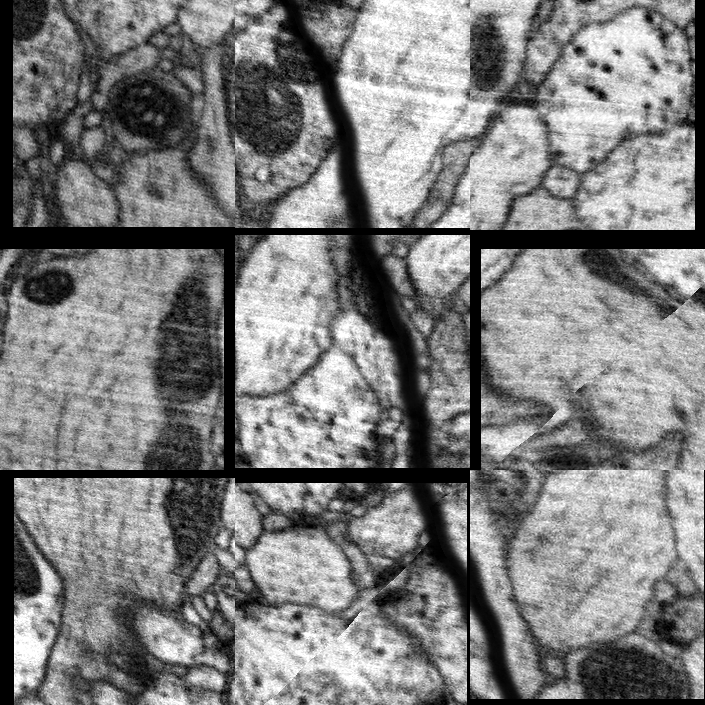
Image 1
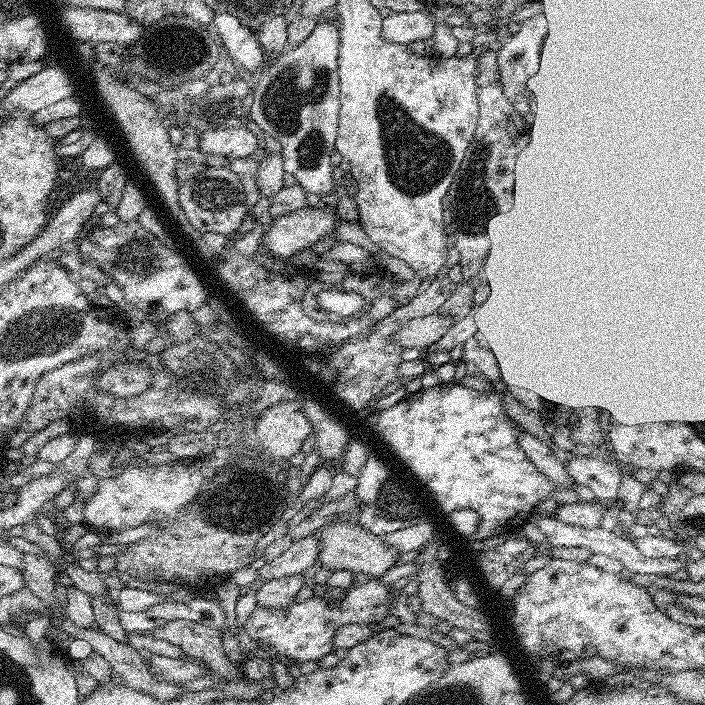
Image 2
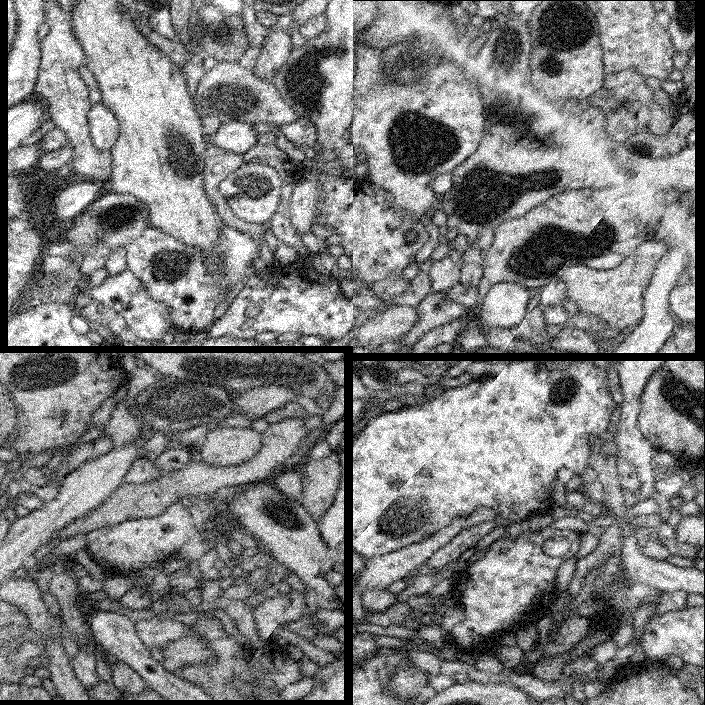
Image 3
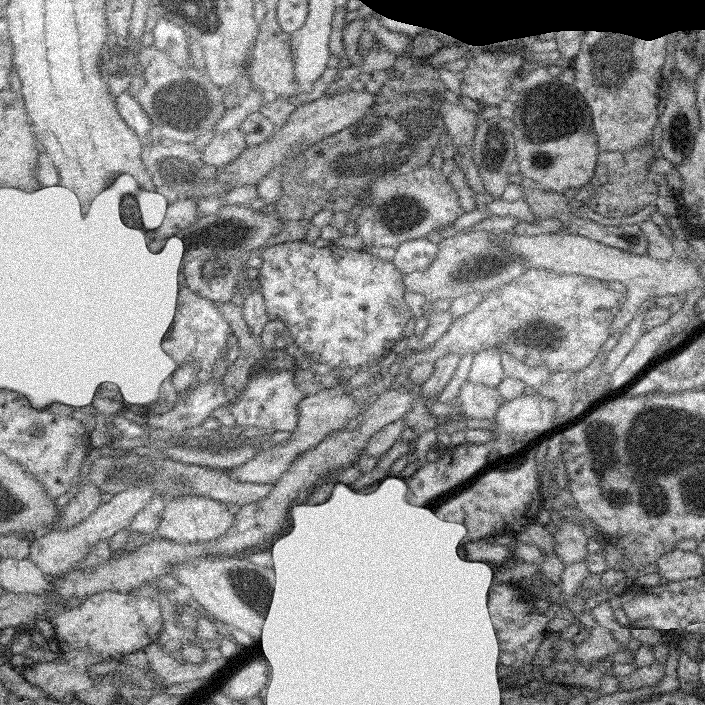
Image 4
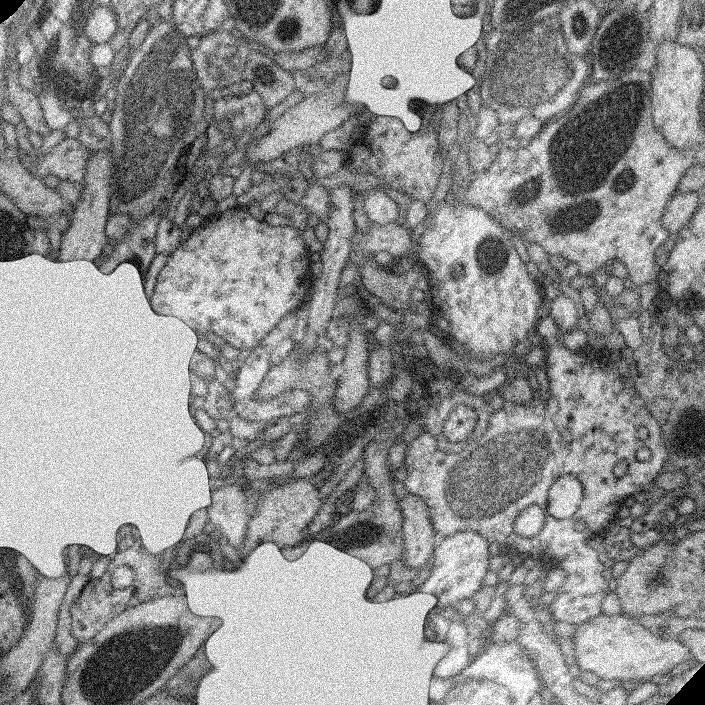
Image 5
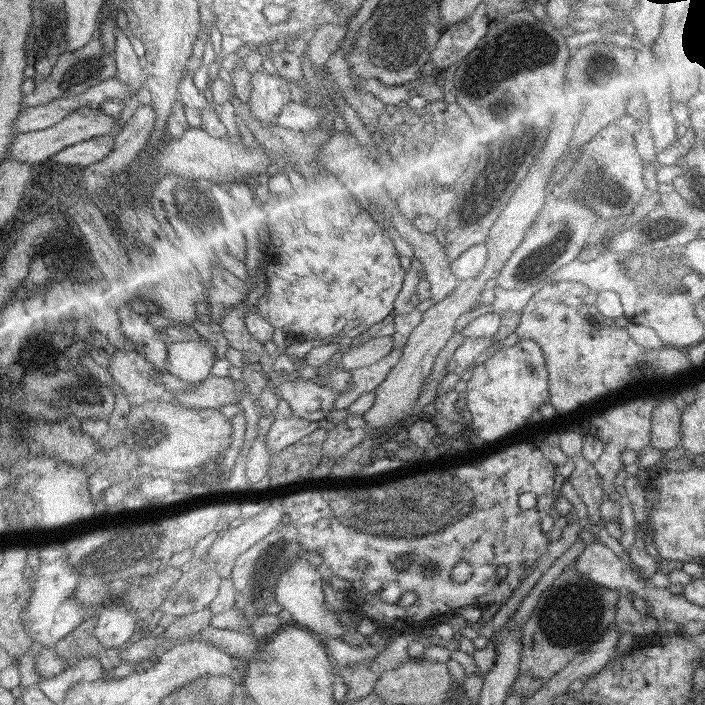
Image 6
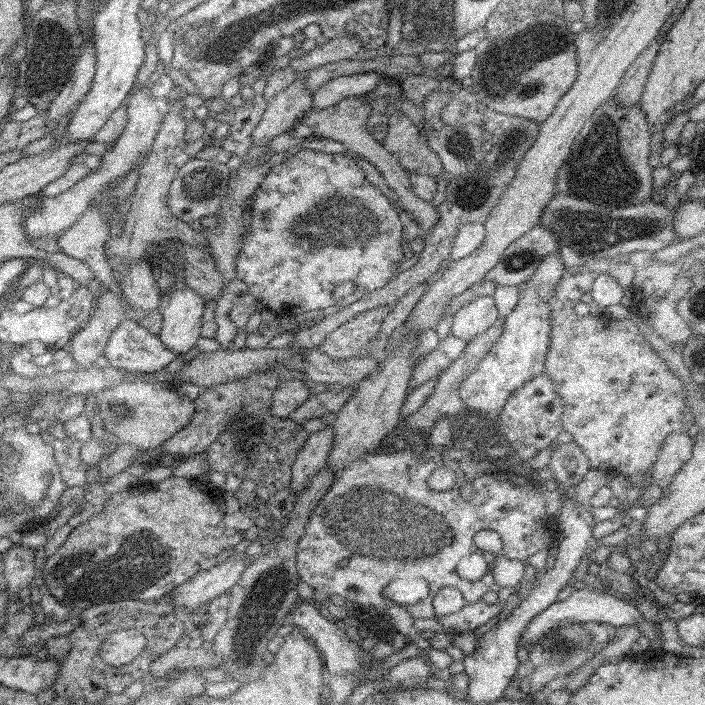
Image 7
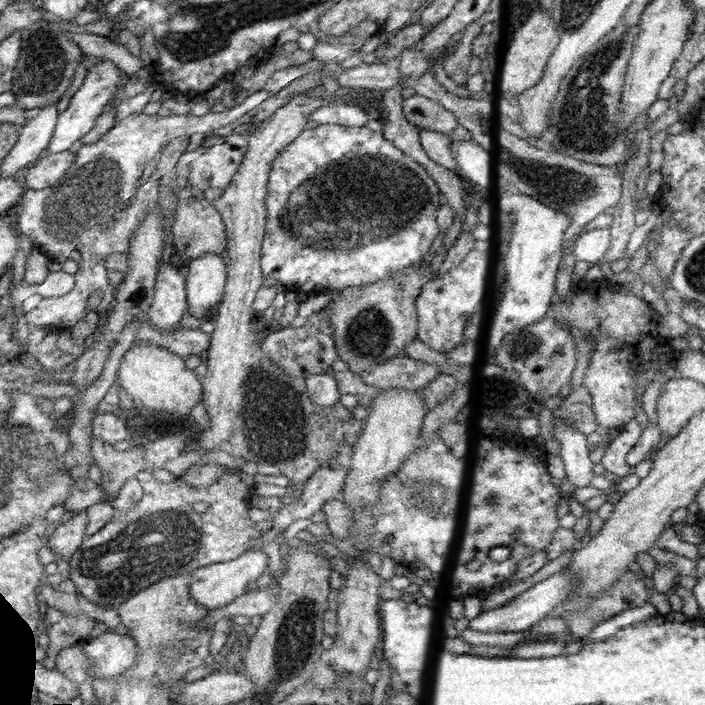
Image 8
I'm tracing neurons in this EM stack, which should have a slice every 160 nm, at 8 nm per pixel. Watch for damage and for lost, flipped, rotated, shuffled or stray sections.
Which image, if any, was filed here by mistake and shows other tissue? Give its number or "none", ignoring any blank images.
1

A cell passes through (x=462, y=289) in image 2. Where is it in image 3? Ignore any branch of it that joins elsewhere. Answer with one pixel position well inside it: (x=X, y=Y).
(x=435, y=310)

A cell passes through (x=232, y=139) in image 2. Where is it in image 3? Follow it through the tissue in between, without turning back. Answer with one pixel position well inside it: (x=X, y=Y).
(x=239, y=137)

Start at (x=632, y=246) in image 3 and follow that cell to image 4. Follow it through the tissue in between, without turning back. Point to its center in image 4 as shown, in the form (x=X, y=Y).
(x=548, y=320)

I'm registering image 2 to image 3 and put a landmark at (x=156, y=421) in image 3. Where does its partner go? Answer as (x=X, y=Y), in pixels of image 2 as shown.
(x=172, y=396)

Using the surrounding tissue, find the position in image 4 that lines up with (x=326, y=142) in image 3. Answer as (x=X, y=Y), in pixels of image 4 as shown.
(x=287, y=221)

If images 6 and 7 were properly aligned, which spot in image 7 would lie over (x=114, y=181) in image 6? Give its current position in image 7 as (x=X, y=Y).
(x=121, y=195)

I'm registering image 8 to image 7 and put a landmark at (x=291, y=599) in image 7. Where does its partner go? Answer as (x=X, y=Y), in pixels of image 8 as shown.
(x=337, y=576)

